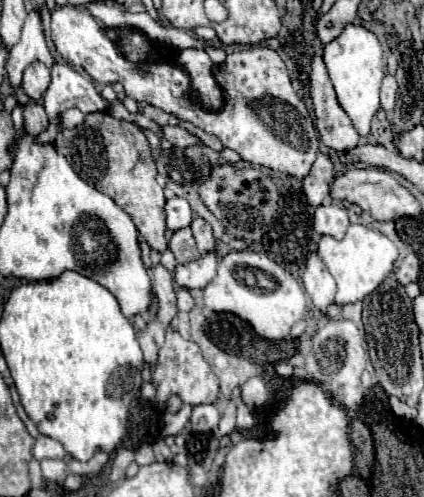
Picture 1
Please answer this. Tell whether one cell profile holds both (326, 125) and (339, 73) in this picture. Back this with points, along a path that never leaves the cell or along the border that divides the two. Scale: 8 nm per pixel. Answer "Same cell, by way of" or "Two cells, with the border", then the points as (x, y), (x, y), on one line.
Two cells, with the border (321, 55), (332, 81), (332, 86), (336, 91), (338, 104), (346, 112), (356, 132), (359, 134)

